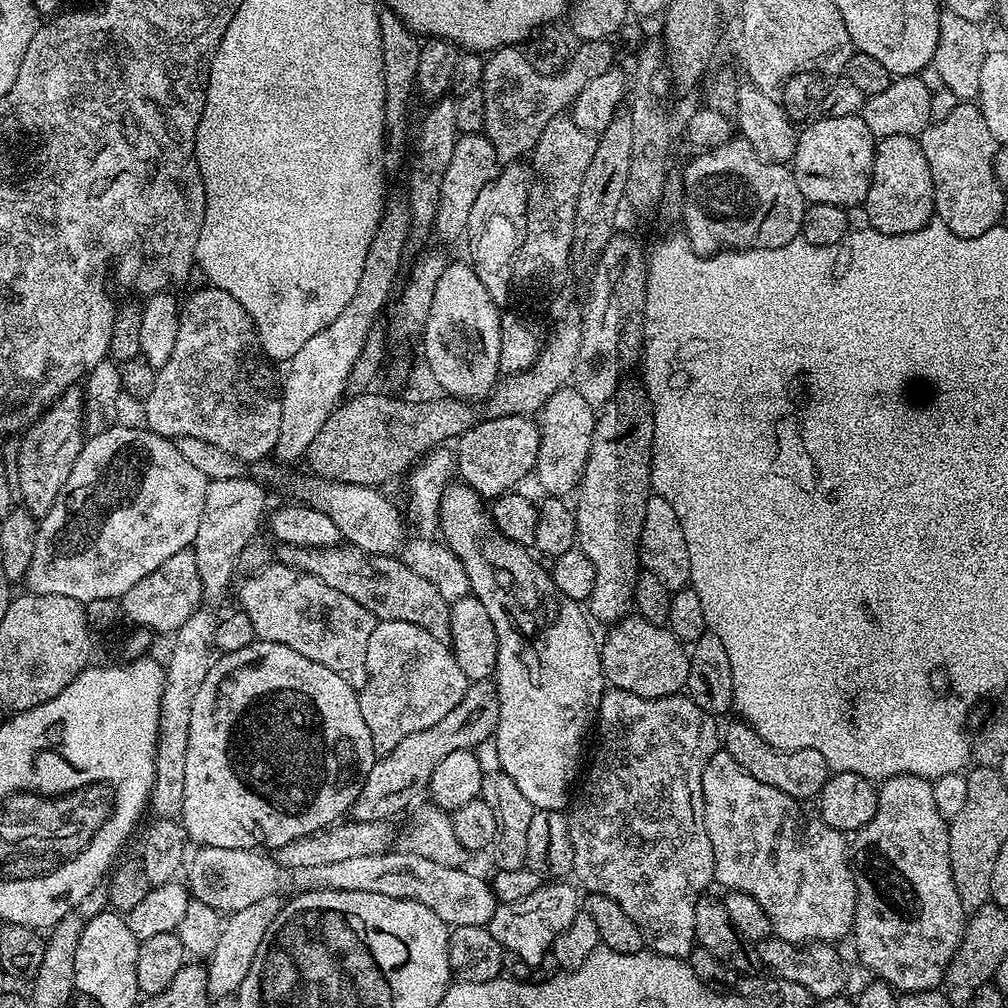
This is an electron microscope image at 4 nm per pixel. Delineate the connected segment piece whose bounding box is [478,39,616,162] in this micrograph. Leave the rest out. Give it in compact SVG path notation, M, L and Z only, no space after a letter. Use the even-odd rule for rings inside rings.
M586 40L571 53L563 69L555 76L538 73L531 66L525 53L519 47L509 46L497 48L484 60L479 92L484 95L484 131L496 151L497 161L516 162L527 157L535 148L538 138L542 134L542 126L550 122L550 118L567 113L572 103L586 90L592 79L606 74L606 70L614 67L612 60L616 52L612 49L613 41ZM518 110L536 110L536 128L520 126L514 116Z

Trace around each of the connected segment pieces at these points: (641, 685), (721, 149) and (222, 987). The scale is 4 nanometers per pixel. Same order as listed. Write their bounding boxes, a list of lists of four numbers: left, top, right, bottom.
[[600,614,689,698],[682,138,806,256],[206,896,281,997]]

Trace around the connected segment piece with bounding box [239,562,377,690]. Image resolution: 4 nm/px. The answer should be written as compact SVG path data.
M279 562L268 564L262 571L245 576L239 582L239 607L250 618L256 639L290 646L298 650L298 654L310 658L310 662L318 662L326 666L326 670L337 672L351 688L363 688L367 678L367 646L377 623L370 610L358 606L354 598L346 598L342 590L334 590L334 586L326 586L326 582Z

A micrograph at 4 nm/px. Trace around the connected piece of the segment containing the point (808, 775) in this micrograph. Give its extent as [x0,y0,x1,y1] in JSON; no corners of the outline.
[722,722,830,802]

